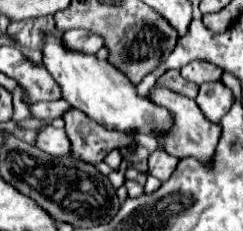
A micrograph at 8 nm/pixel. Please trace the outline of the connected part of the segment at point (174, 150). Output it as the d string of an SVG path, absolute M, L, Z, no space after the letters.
M164 87L152 89L152 91L150 91L150 97L152 97L152 101L154 101L156 105L162 105L162 107L166 107L168 111L174 113L174 129L172 129L168 135L162 135L162 137L158 139L158 141L162 143L162 147L164 147L170 155L174 155L174 157L178 157L178 159L194 157L194 159L198 159L200 163L208 165L208 163L214 159L214 151L216 151L218 141L220 141L222 127L220 127L218 123L208 121L194 99L188 99L188 97L184 97L184 95L178 95L178 93L174 93L174 91L168 91L168 89L164 89Z

